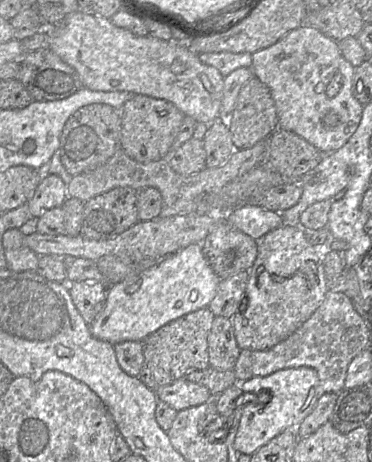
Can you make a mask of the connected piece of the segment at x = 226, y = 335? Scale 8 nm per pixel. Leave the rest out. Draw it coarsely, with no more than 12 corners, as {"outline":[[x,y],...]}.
{"outline":[[215,317],[209,367],[233,370],[241,349],[231,318]]}

